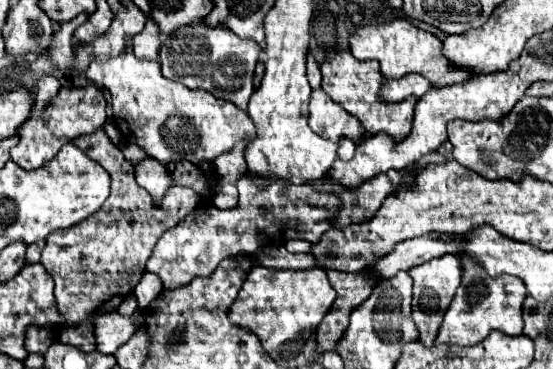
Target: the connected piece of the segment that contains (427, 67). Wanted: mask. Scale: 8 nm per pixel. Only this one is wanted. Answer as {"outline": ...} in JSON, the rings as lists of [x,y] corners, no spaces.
{"outline":[[[392,19],[388,23],[364,25],[356,29],[350,37],[350,53],[360,61],[376,59],[386,79],[402,79],[402,75],[418,73],[426,77],[432,83],[432,87],[444,87],[452,83],[464,83],[474,77],[474,73],[468,67],[448,63],[448,59],[442,53],[442,41],[434,33],[416,27],[406,19]]]}

